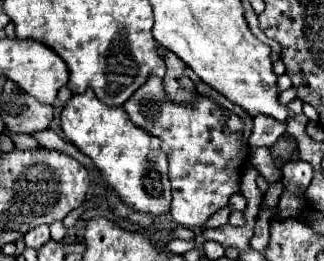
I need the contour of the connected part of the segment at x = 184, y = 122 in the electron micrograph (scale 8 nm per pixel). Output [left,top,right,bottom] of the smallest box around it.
[123,76,249,228]

